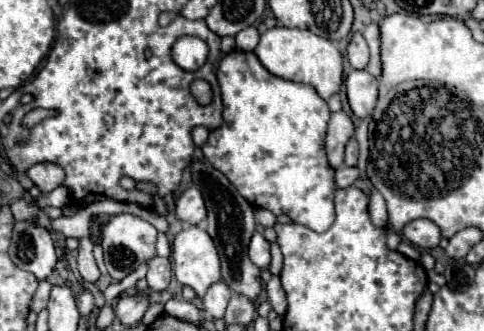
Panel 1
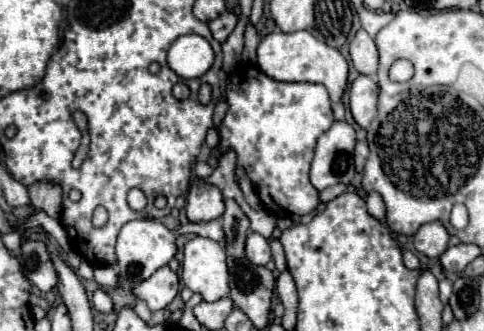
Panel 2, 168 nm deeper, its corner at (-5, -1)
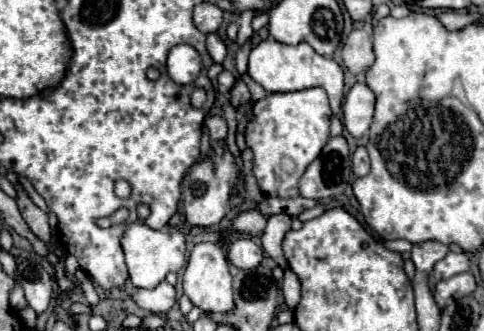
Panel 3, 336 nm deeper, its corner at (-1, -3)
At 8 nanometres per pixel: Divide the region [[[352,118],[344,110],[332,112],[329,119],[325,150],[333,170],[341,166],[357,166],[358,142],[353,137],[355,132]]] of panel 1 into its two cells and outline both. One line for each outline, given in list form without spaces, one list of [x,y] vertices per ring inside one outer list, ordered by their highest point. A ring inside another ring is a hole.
[[[344,110],[332,112],[325,137],[325,150],[333,170],[344,166],[344,151],[355,129],[352,118]]]
[[[351,137],[349,142],[347,142],[345,151],[344,151],[344,166],[354,167],[357,166],[358,158],[358,142],[355,137]]]

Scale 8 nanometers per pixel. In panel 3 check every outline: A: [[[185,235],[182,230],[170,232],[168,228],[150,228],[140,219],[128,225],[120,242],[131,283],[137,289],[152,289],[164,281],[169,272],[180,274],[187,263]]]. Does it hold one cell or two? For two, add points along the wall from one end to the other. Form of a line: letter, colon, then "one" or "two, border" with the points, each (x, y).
A: one

